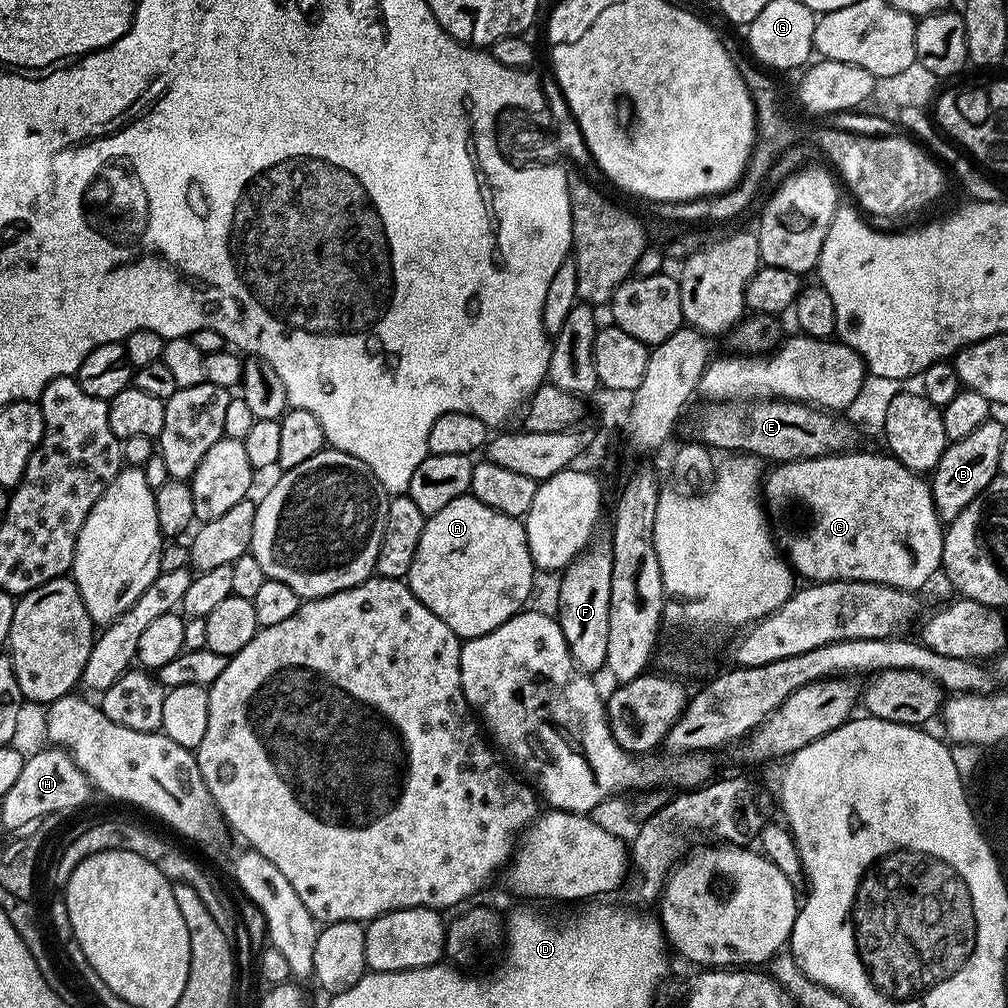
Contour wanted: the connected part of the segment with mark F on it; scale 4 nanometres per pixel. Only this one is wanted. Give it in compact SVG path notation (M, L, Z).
M593 539L592 543L563 569L560 593L556 596L554 615L568 643L570 654L584 672L596 674L606 665L606 642L609 637L610 580L612 568L611 539Z

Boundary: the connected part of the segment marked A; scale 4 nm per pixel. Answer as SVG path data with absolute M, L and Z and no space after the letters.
M465 494L447 502L437 513L429 515L424 521L422 538L418 538L418 550L414 550L414 562L406 583L411 592L454 634L464 640L486 634L525 607L528 595L532 592L532 572L534 565L528 549L528 539L523 523L517 517L507 516L482 502L476 496Z

